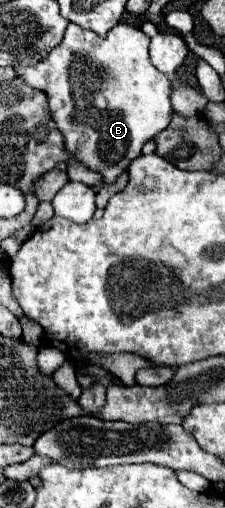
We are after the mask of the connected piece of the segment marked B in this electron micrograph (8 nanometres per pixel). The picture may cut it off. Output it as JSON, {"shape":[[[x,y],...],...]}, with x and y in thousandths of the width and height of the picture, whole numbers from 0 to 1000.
{"shape":[[[311,47],[293,55],[284,83],[213,106],[213,118],[124,134],[71,134],[71,146],[142,173],[204,181],[231,232],[284,264],[284,280],[329,311],[373,319],[391,331],[453,339],[462,358],[507,358],[524,343],[542,343],[578,319],[622,307],[631,287],[756,244],[756,157],[658,118],[658,87],[667,75],[578,47],[507,51],[471,75]]]}

